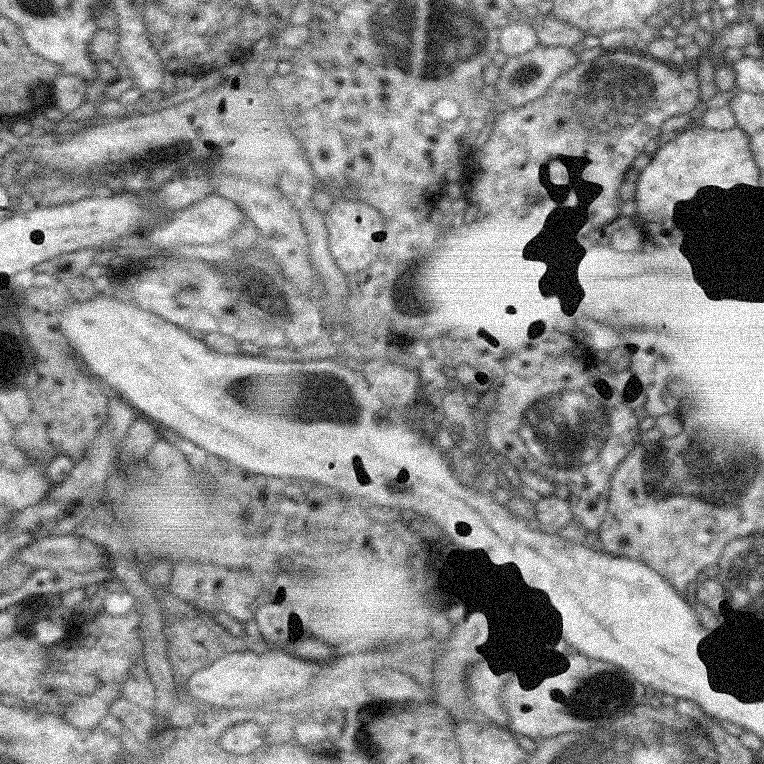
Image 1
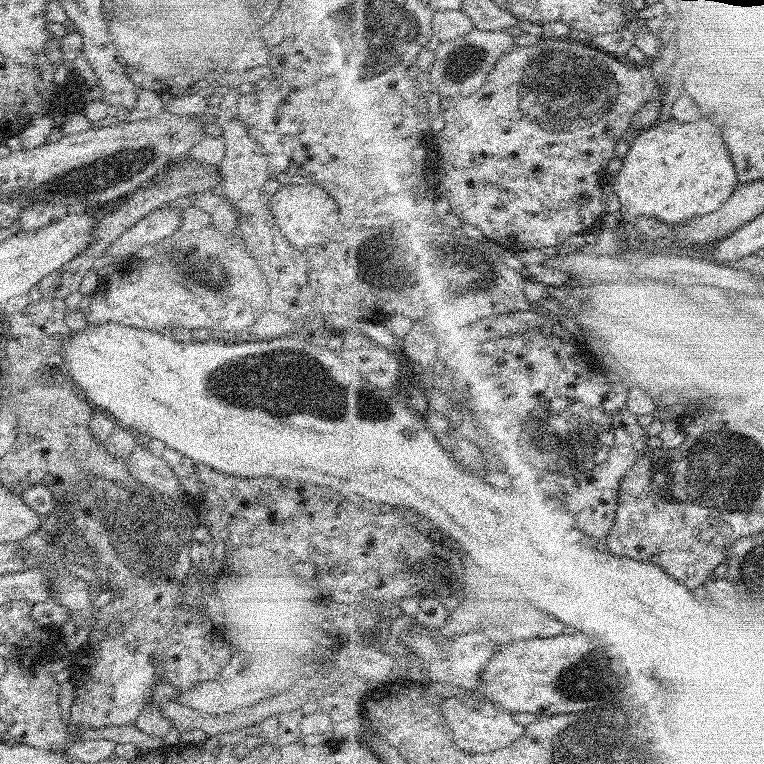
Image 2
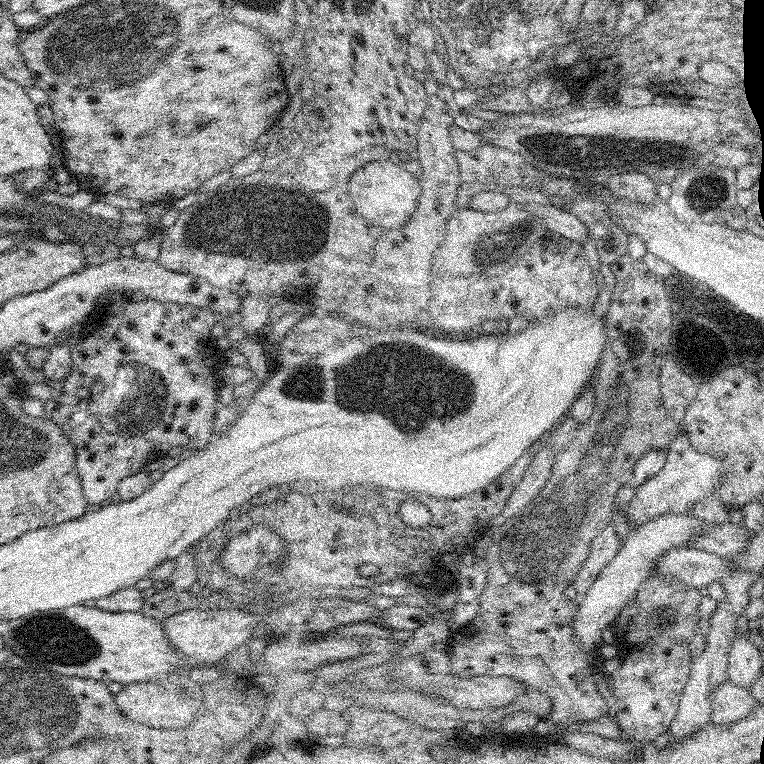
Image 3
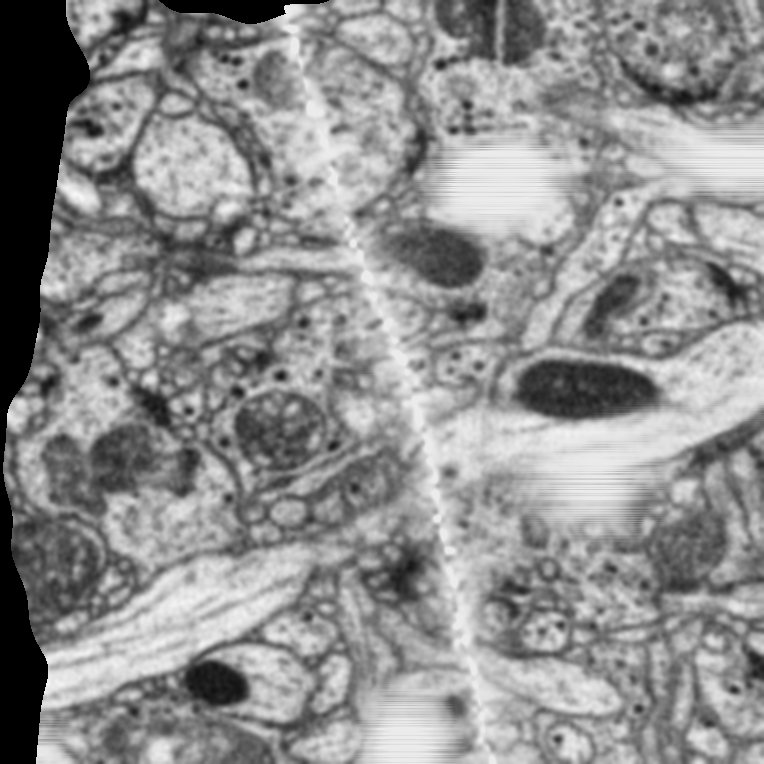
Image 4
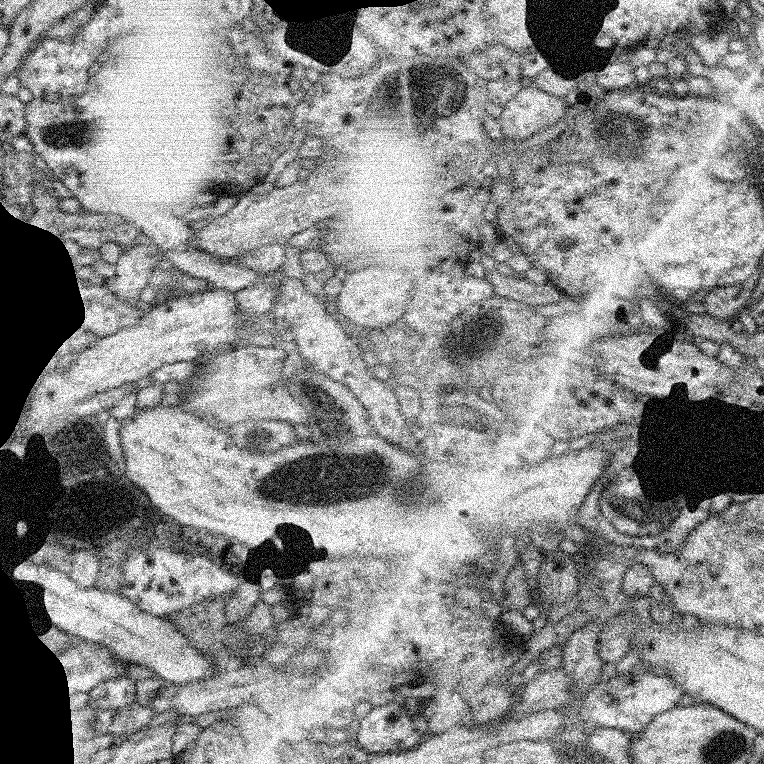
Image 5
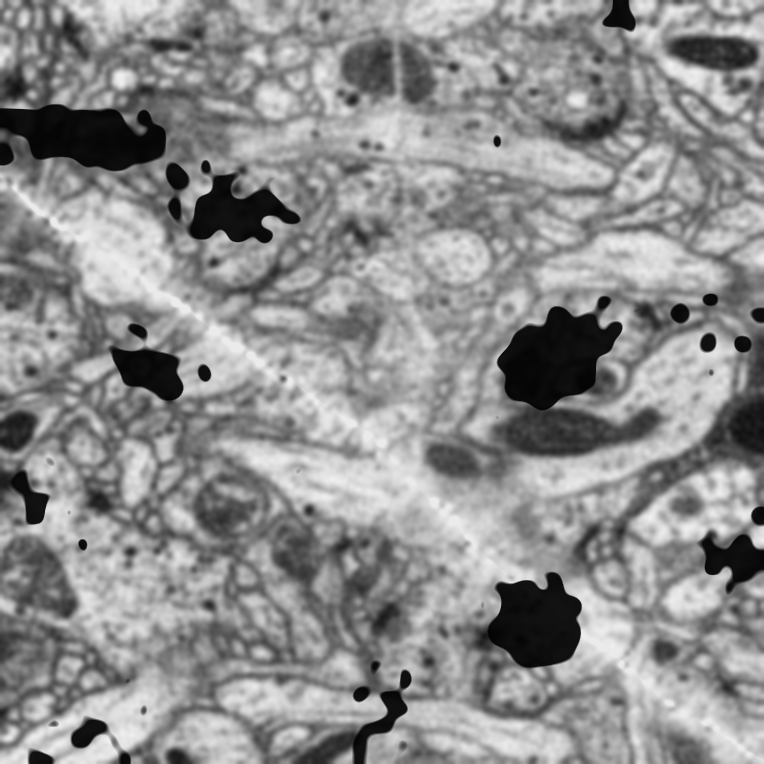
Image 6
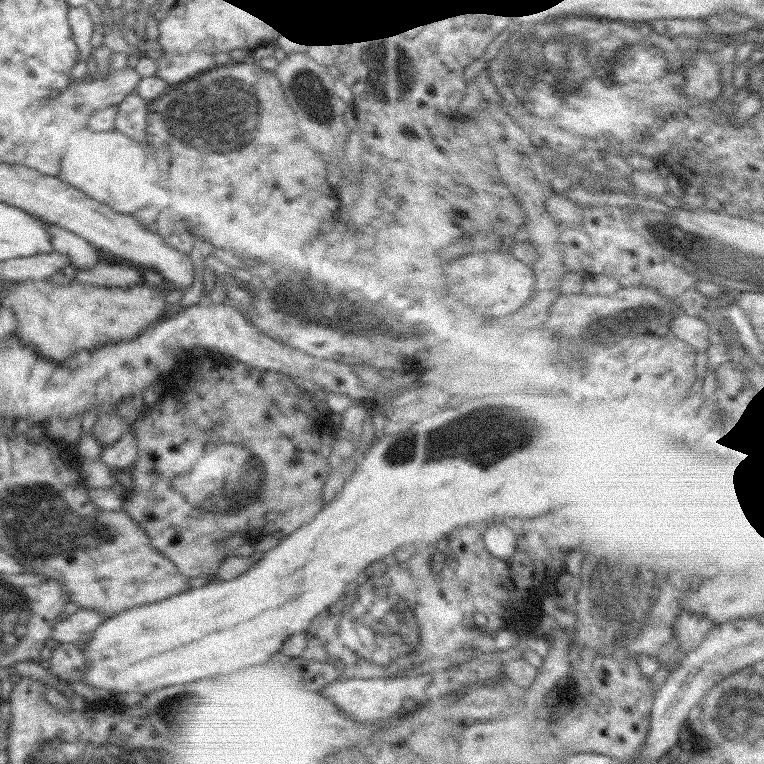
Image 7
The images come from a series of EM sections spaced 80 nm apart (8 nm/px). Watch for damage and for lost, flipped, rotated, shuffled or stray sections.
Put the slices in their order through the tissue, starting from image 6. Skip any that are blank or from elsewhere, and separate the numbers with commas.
6, 5, 4, 1, 2, 3, 7

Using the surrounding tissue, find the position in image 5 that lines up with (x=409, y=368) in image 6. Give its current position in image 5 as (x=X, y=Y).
(x=441, y=398)

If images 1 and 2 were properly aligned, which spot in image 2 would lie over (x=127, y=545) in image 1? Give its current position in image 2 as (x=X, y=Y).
(x=116, y=571)

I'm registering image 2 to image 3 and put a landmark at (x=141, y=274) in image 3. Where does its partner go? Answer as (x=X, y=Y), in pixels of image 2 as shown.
(x=544, y=314)

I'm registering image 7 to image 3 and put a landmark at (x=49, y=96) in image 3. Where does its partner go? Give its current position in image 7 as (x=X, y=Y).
(x=161, y=151)

